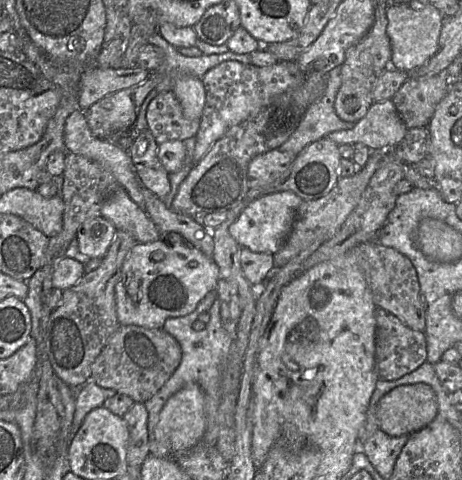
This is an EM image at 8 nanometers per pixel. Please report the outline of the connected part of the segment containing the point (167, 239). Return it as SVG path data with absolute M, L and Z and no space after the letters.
M165 234L157 241L136 243L127 254L119 281L115 285L116 314L120 325L136 325L149 329L162 328L168 318L191 313L210 291L217 290L219 269L212 258L193 247L178 234Z

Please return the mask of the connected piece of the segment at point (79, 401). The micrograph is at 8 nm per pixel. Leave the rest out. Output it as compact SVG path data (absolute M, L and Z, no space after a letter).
M91 380L84 383L84 386L77 391L76 406L69 432L70 443L88 413L101 407L107 398L114 396L116 393L117 391L98 386Z

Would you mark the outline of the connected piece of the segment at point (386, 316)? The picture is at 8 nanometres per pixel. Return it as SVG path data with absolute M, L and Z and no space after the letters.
M382 308L376 309L375 318L375 369L379 379L388 381L399 379L427 361L424 332L411 329L395 315Z

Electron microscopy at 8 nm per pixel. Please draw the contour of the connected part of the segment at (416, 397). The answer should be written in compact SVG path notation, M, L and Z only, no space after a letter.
M425 383L395 387L381 397L377 405L379 428L399 437L427 426L438 414L436 393Z

